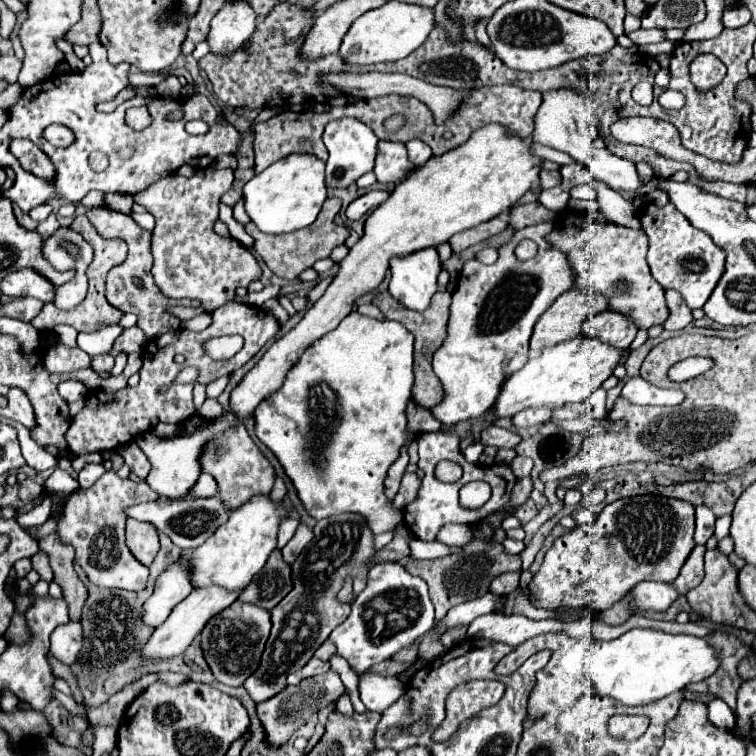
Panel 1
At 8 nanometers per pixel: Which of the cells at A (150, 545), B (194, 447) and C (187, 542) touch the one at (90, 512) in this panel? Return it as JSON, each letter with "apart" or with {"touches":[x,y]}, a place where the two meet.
{"A":{"touches":[129,549]},"B":{"touches":[152,488]},"C":{"touches":[138,504]}}

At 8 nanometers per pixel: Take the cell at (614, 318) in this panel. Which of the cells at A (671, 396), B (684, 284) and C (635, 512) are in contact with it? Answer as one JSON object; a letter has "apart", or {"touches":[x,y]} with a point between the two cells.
{"A":"apart","B":"apart","C":"apart"}

